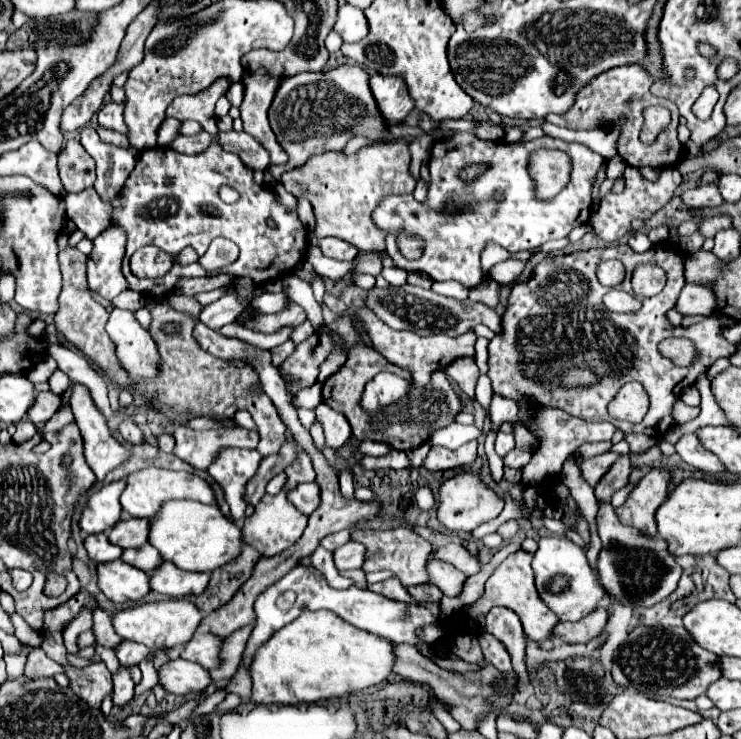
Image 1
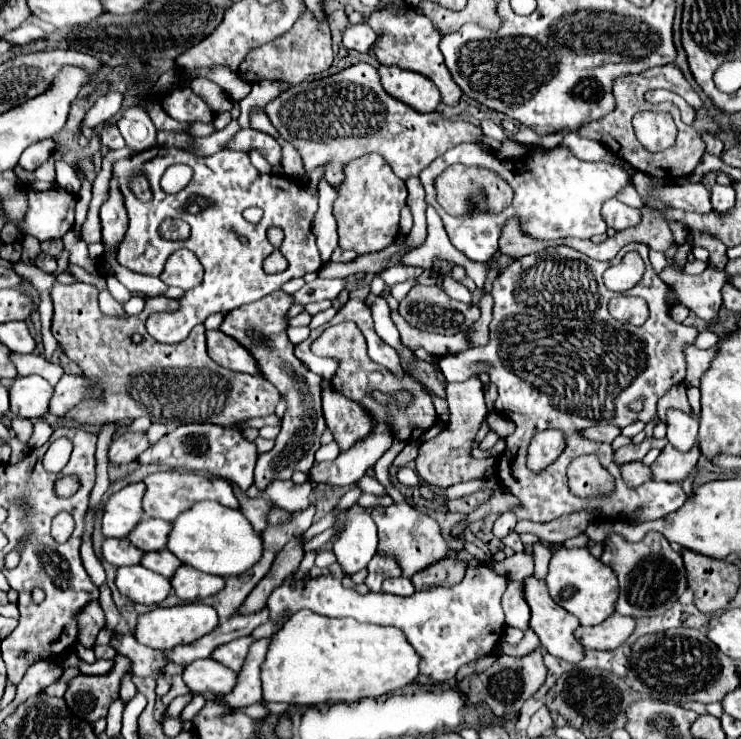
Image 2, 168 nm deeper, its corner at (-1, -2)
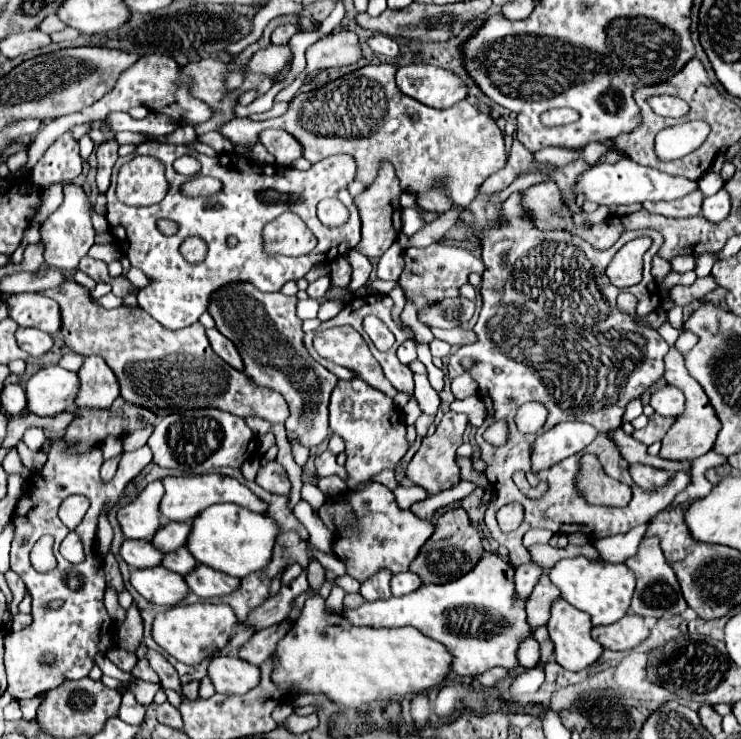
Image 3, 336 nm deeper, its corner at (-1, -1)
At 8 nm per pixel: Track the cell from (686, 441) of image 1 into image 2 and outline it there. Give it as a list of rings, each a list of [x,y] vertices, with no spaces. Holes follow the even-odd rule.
[[[669,410],[667,412],[667,440],[677,450],[689,452],[695,446],[697,428],[699,428],[697,418],[687,416],[679,410]]]

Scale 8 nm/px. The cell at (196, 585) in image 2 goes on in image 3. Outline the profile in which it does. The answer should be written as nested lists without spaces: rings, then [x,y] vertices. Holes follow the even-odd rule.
[[[197,565],[189,575],[185,575],[185,581],[187,581],[189,589],[203,599],[229,595],[229,593],[237,591],[239,583],[241,583],[241,579],[215,571],[207,565]]]

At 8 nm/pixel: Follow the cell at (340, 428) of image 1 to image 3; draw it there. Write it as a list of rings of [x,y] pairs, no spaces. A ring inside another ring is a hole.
[[[363,379],[339,381],[335,385],[329,403],[329,427],[345,441],[345,483],[349,489],[363,481],[369,481],[384,469],[394,470],[409,449],[405,423],[401,423],[401,411],[395,407],[391,397],[387,397],[379,389],[373,389]]]

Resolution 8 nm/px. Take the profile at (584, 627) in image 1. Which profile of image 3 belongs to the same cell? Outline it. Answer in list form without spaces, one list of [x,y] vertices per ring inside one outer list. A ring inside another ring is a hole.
[[[625,615],[623,619],[607,625],[607,627],[593,627],[591,635],[599,641],[605,649],[613,651],[629,651],[637,647],[641,641],[649,637],[649,629],[639,615]]]

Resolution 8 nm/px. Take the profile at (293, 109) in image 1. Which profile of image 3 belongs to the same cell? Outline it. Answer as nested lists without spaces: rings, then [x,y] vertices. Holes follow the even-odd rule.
[[[365,65],[353,73],[347,73],[345,77],[329,81],[311,93],[299,93],[291,99],[289,111],[277,119],[269,119],[269,123],[271,127],[289,131],[293,137],[299,137],[299,141],[303,141],[303,157],[311,163],[317,163],[323,157],[335,153],[349,153],[359,165],[357,181],[371,185],[379,173],[379,165],[387,161],[395,167],[403,191],[417,195],[429,191],[437,179],[445,179],[445,195],[451,197],[455,205],[469,207],[477,197],[483,181],[495,171],[503,169],[507,163],[501,129],[491,119],[491,115],[481,113],[469,101],[459,101],[449,109],[433,109],[403,95],[395,85],[395,71],[395,65]]]

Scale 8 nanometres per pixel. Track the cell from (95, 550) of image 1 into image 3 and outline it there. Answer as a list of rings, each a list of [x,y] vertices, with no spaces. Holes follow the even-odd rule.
[[[127,539],[121,545],[121,557],[129,563],[129,567],[135,569],[147,569],[147,567],[157,567],[163,561],[163,553],[151,545],[147,539]]]

